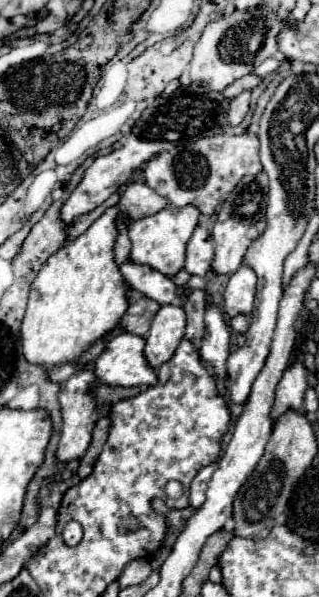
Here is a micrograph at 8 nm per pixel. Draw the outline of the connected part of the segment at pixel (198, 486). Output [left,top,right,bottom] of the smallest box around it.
[190,463,216,509]

